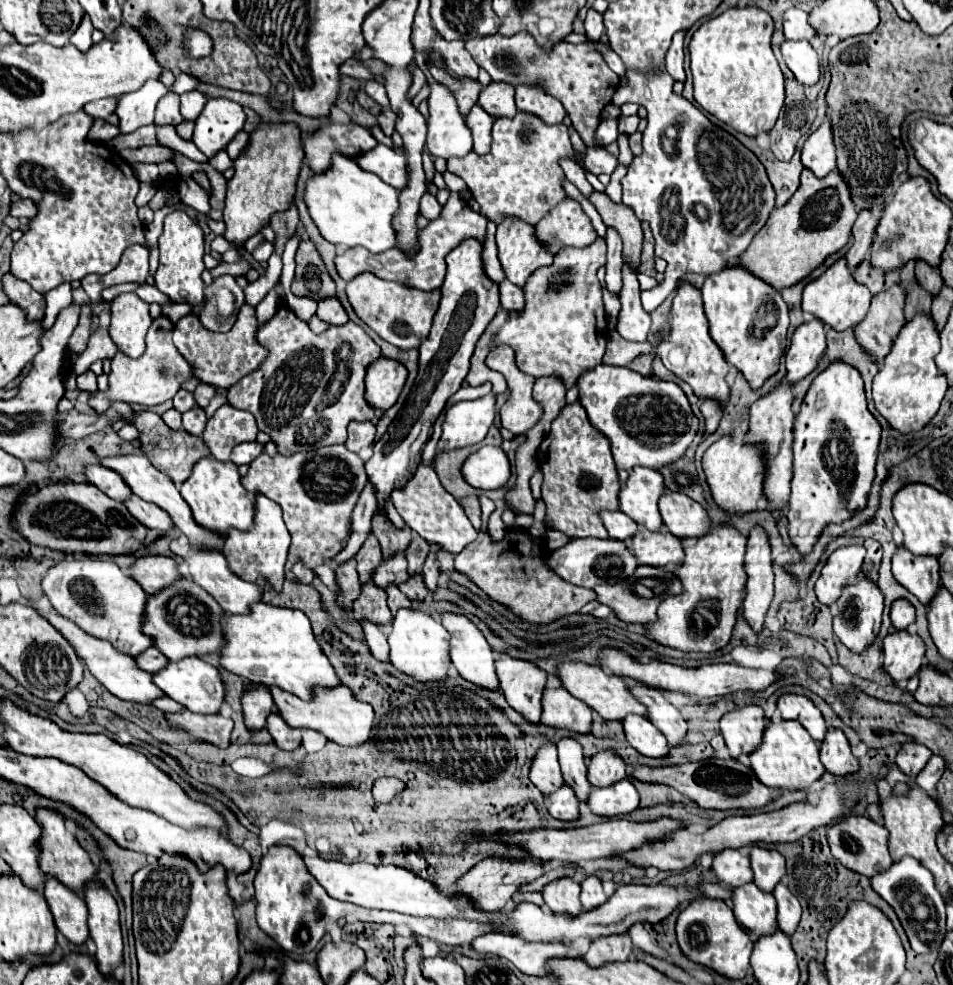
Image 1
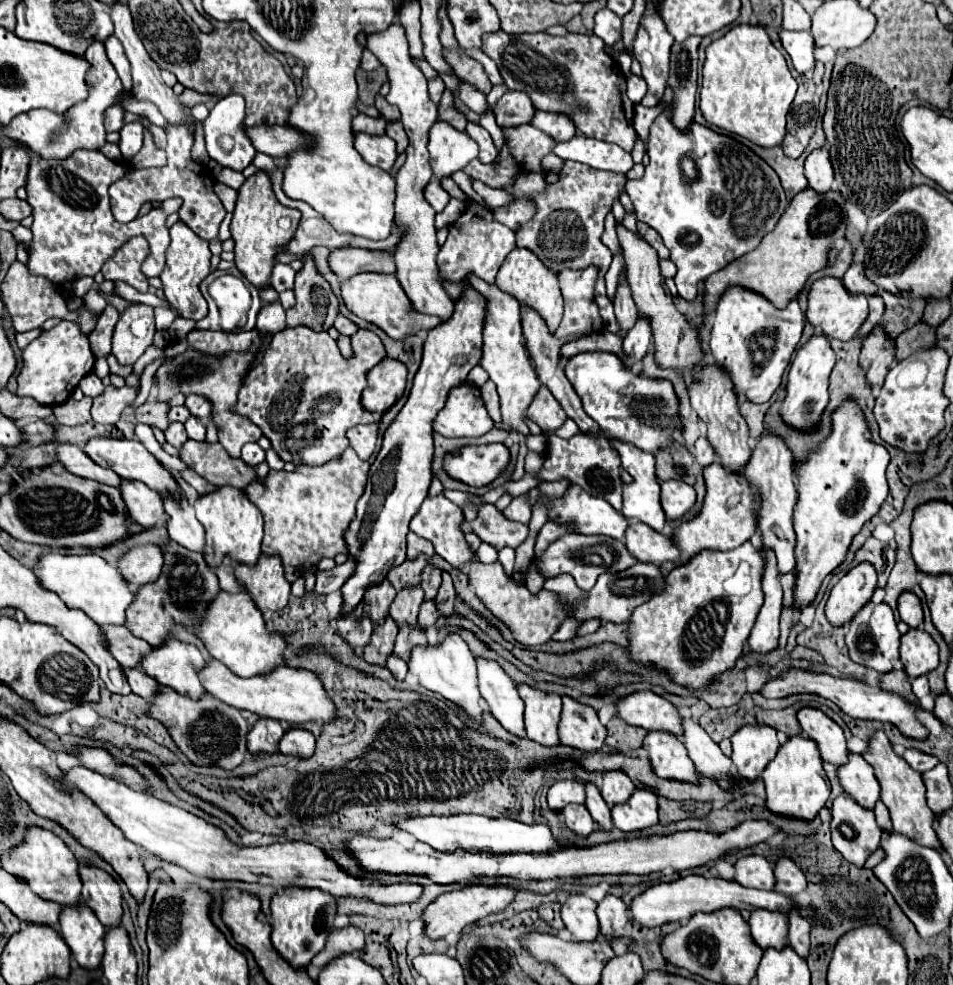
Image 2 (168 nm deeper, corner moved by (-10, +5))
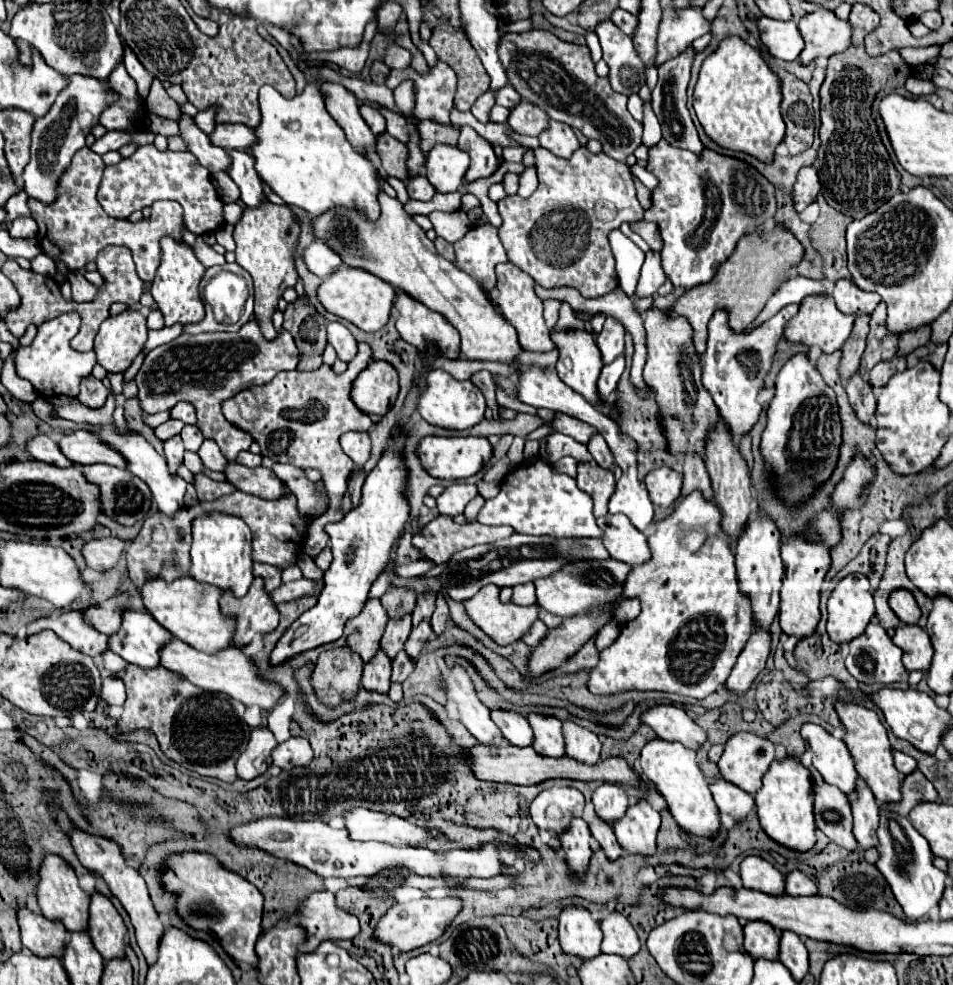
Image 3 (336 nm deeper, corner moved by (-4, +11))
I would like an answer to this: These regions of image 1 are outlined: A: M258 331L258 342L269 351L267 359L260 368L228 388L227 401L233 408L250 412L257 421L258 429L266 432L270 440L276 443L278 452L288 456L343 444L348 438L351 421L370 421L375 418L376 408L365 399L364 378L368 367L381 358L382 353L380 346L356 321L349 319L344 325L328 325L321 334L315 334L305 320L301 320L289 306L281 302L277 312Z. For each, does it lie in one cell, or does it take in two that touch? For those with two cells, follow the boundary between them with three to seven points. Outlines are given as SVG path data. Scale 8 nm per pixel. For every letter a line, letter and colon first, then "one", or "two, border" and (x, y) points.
A: one

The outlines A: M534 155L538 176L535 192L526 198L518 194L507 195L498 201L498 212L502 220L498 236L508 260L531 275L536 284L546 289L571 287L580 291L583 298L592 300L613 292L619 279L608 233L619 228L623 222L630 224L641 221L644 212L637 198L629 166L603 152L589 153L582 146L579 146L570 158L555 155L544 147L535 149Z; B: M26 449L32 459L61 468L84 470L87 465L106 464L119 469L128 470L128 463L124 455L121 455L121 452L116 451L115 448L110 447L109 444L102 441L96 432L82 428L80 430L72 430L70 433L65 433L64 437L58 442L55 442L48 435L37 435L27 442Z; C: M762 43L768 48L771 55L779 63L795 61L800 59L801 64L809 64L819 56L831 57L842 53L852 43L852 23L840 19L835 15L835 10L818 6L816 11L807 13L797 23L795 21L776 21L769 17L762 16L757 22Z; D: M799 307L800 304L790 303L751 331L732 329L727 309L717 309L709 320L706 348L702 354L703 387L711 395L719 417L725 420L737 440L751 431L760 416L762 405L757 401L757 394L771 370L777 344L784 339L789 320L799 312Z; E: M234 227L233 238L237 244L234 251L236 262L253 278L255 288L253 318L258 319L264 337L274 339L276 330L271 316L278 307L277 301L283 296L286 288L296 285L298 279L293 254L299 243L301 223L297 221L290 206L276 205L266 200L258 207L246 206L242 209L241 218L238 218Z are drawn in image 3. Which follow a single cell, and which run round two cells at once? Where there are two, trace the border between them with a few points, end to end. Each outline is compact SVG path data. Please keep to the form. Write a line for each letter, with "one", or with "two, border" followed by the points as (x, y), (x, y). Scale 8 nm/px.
A: one
B: two, border (58, 442), (57, 446), (68, 458), (85, 466)
C: two, border (798, 24), (797, 28), (803, 41), (799, 58)
D: one
E: one

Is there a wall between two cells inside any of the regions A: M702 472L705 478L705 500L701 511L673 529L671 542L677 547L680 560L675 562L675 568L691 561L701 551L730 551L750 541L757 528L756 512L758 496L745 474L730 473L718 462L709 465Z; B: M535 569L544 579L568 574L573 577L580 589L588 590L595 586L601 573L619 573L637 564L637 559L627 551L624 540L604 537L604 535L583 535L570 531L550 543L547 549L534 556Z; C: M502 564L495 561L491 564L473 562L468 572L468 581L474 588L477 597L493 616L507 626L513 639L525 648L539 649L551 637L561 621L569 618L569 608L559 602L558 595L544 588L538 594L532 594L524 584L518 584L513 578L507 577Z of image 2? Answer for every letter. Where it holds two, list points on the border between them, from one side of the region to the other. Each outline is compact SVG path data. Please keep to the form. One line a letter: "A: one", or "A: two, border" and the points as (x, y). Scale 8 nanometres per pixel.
A: one
B: one
C: one

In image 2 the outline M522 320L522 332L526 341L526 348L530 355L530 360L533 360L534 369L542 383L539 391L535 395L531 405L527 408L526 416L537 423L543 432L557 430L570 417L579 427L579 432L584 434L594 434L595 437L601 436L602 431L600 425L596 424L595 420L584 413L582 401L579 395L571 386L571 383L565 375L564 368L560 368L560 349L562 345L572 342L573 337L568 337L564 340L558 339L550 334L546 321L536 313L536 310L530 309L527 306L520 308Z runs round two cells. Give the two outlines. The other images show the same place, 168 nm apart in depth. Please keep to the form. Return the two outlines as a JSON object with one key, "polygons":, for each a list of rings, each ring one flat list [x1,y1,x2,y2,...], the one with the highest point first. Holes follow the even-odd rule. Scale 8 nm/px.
{"polygons":[[[527,306,520,308,520,315,522,320,522,332,526,341,526,348,530,355,530,360,533,360,534,369,541,381,542,386,545,386,548,391,551,391,555,400,563,408,567,416,573,419,573,421,579,427,579,432,584,434,594,434,595,437,601,436,602,431,600,425,596,424,595,420,587,416,584,413,582,401,580,401,579,395,571,386,571,383,565,375,564,368,560,368,560,349,562,345,566,345,568,342,572,342,573,337,568,337,564,340,558,339,554,335,550,334,546,321,536,313,536,310,530,309]],[[545,386,540,387,527,408,526,416,537,423,543,432,559,429,568,418,567,413]]]}

